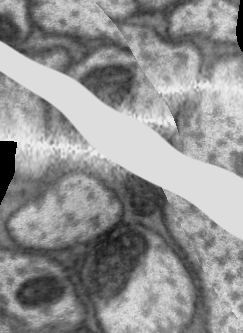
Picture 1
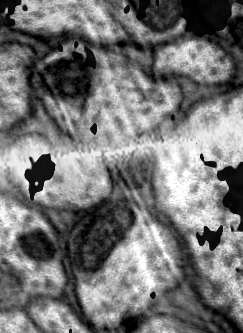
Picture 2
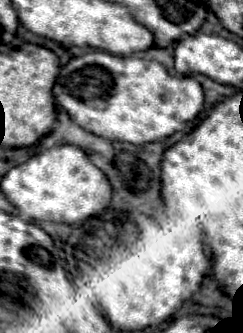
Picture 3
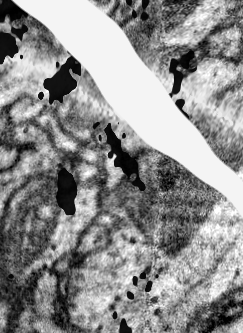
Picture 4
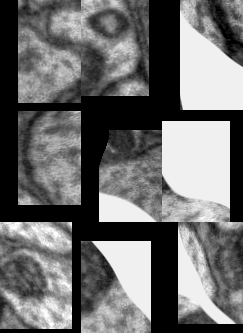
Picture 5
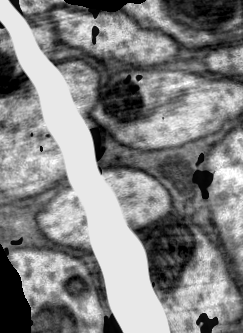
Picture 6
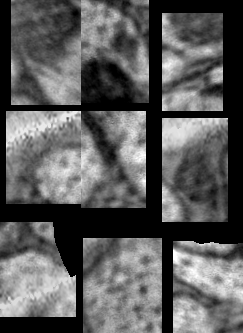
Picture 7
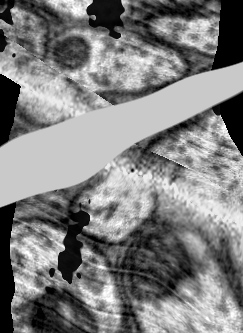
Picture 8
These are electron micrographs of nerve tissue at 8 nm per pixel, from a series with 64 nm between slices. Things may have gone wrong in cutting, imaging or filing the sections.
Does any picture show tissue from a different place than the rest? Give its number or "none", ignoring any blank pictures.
4

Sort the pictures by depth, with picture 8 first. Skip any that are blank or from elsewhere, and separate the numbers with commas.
8, 7, 6, 5, 3, 2, 1

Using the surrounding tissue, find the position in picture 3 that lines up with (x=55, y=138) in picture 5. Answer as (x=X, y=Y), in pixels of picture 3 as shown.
(x=181, y=172)

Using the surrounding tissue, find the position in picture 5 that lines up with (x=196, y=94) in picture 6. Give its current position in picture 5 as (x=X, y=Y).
(x=36, y=57)

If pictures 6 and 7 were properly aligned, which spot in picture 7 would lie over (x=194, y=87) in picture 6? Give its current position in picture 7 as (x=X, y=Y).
(x=195, y=106)

